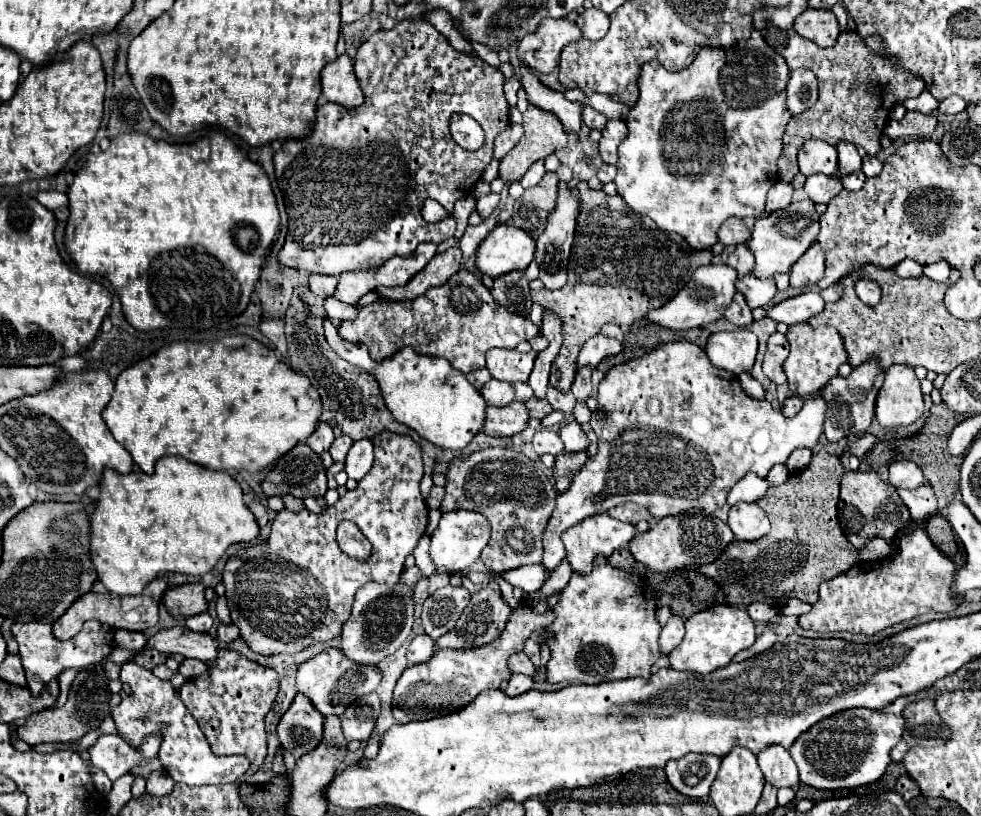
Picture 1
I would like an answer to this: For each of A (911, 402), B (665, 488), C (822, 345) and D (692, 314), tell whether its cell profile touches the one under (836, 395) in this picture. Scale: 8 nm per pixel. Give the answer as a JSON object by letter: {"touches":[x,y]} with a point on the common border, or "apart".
{"A":{"touches":[877,394]},"B":{"touches":[826,411]},"C":{"touches":[829,383]},"D":"apart"}

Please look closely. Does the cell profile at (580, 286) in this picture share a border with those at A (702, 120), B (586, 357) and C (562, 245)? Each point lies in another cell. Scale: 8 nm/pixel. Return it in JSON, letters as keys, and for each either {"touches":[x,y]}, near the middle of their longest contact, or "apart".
{"A":{"touches":[658,226]},"B":{"touches":[580,349]},"C":{"touches":[571,248]}}

